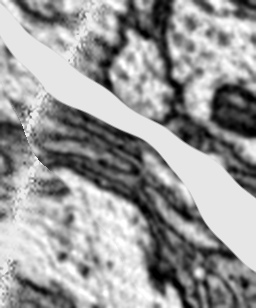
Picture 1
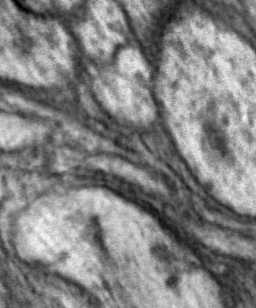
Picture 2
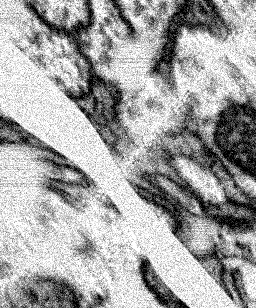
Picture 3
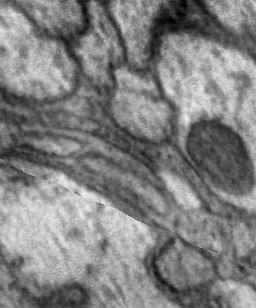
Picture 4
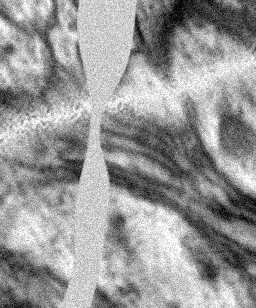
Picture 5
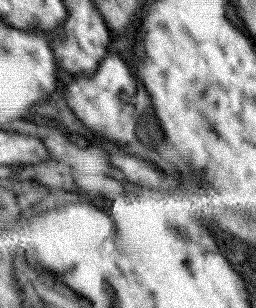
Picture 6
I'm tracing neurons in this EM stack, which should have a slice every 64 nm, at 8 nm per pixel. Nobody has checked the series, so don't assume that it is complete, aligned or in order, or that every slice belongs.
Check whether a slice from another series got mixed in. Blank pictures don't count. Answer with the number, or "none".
none

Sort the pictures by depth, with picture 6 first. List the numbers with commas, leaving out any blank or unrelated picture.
6, 2, 5, 1, 3, 4

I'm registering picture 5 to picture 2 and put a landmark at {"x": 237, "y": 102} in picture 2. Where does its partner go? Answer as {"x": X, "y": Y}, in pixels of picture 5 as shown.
{"x": 251, "y": 91}

